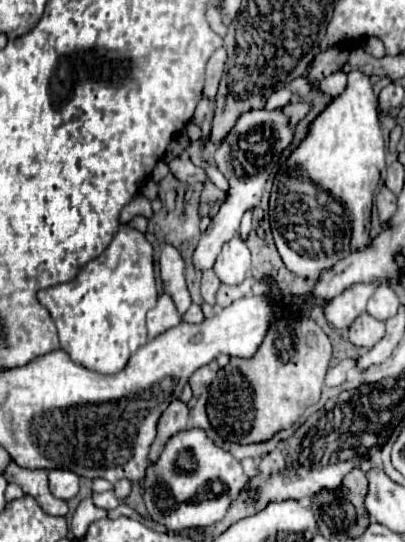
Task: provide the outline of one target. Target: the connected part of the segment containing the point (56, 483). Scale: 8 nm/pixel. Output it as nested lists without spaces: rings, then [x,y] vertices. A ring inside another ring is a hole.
[[[53,469],[47,471],[49,475],[49,489],[55,497],[59,499],[71,499],[77,495],[79,491],[79,477],[73,471],[65,471],[65,469]]]

